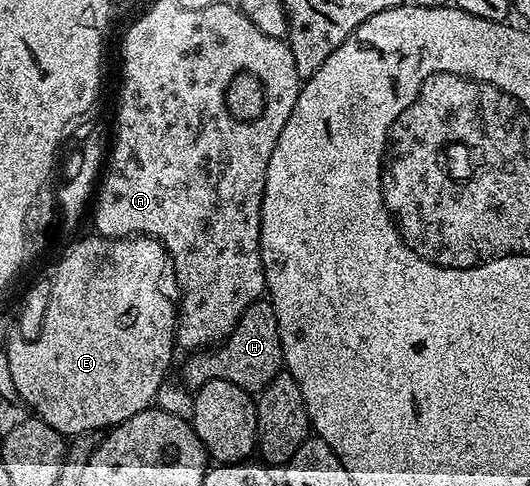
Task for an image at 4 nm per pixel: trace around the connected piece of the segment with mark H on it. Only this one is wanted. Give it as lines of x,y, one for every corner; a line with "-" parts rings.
261,300
250,304
223,342
189,353
185,358
188,359
184,362
182,382
193,392
202,389
210,380
226,380
249,392
264,390
284,366
280,329
271,301

